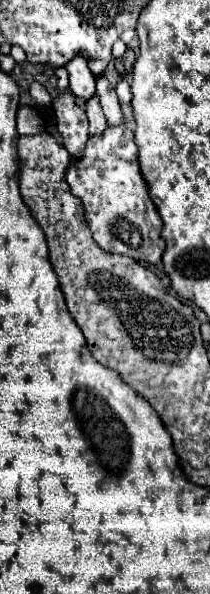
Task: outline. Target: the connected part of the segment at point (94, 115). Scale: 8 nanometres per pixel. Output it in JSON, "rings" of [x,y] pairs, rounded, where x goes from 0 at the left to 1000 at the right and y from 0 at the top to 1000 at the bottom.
{"rings":[[[448,160],[419,173],[410,173],[410,194],[419,194],[419,204],[429,204],[429,227],[476,227],[495,224],[495,217],[514,214],[505,207],[505,197],[476,184],[476,173],[467,173],[467,160]]]}

